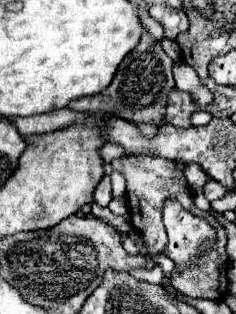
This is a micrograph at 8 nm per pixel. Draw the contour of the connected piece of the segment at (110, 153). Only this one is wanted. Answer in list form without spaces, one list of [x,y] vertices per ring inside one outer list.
[[[105,143],[105,145],[99,149],[99,155],[103,157],[103,161],[105,161],[105,163],[109,163],[109,161],[113,161],[113,159],[121,157],[121,155],[127,155],[127,153],[125,153],[125,151],[123,151],[123,147],[119,147],[119,145]]]

